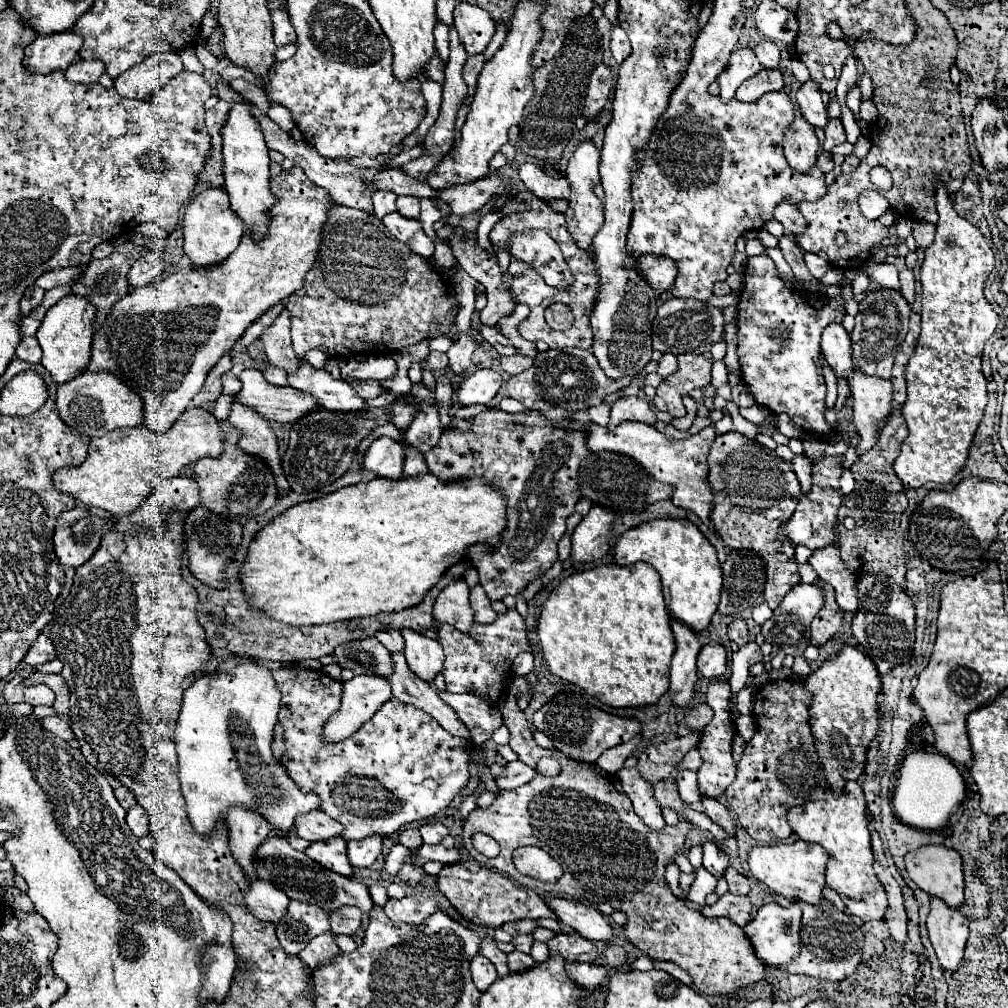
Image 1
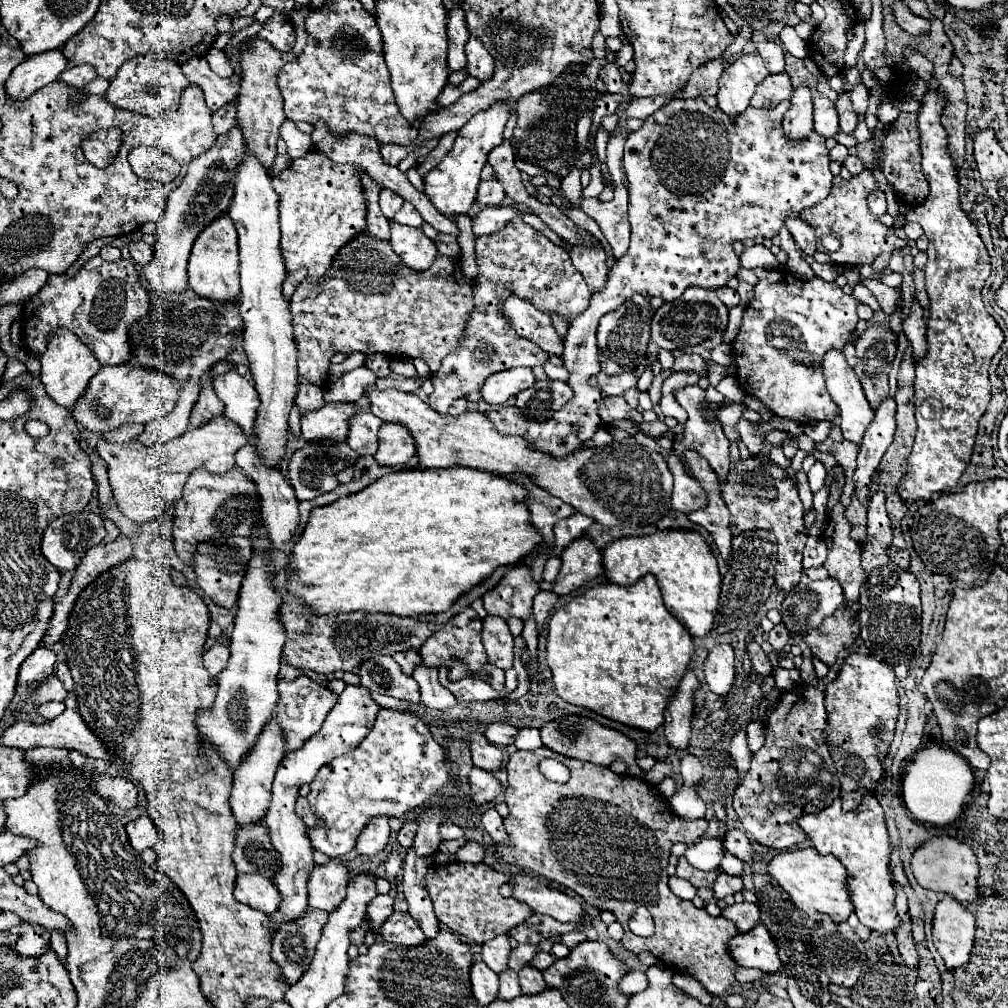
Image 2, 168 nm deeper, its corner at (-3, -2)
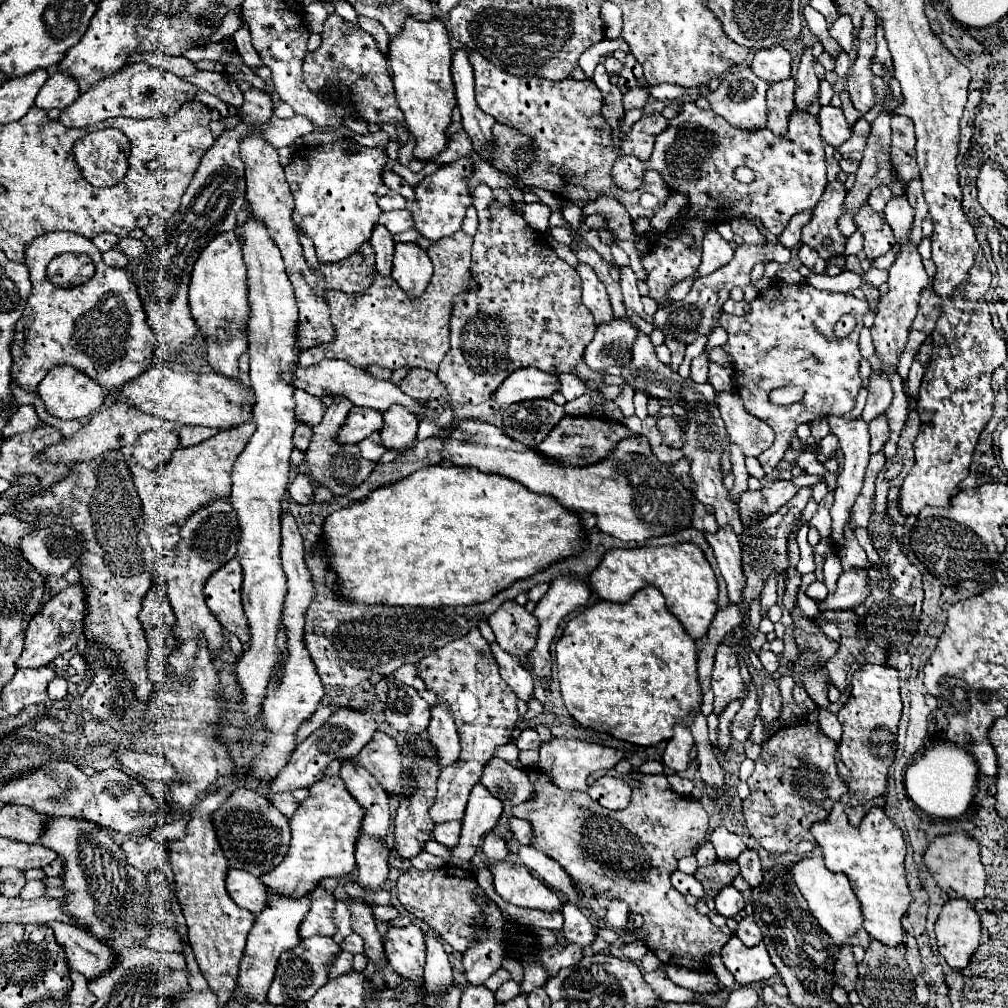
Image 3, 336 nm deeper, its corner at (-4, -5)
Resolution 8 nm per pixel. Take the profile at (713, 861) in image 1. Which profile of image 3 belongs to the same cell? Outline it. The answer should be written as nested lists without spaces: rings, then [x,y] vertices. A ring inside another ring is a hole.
[[[733,885],[723,887],[717,897],[715,897],[715,911],[725,915],[725,917],[733,917],[735,913],[739,913],[745,907],[745,899],[741,895],[739,889],[735,889]]]

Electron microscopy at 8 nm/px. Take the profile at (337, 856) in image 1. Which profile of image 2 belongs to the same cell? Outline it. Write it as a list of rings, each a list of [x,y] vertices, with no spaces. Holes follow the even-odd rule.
[[[332,860],[328,866],[314,866],[312,878],[308,882],[308,906],[330,914],[344,900],[348,880],[348,868],[336,860]]]

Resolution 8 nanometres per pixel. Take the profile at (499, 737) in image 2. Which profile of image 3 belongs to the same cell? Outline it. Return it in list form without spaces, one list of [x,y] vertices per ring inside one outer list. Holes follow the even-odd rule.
[[[523,729],[521,735],[513,741],[517,745],[517,749],[539,749],[541,741],[535,729]]]

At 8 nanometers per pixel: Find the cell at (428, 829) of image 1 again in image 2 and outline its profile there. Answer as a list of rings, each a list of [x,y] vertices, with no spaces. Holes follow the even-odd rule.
[[[444,824],[440,828],[440,834],[442,834],[442,840],[460,840],[460,838],[464,838],[464,830],[456,824]]]

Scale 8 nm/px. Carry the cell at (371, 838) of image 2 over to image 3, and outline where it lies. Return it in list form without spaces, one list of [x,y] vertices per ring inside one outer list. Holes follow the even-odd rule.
[[[351,759],[341,763],[341,777],[349,787],[349,793],[355,795],[355,799],[365,807],[361,831],[373,839],[385,839],[389,833],[389,797],[385,791],[381,791],[379,783],[373,779],[373,775],[369,775],[369,771],[353,765]]]

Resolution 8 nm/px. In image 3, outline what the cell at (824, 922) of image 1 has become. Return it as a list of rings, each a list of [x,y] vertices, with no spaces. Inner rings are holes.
[[[841,945],[835,961],[835,981],[849,993],[855,989],[857,977],[859,973],[857,973],[857,961],[853,957],[853,951],[849,945]]]

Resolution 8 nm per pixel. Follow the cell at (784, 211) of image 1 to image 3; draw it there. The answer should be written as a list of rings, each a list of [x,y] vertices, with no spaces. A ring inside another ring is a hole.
[[[801,243],[801,245],[799,245],[799,259],[801,259],[801,263],[803,263],[805,267],[813,269],[813,273],[825,273],[825,265],[827,265],[827,263],[819,257],[819,253],[817,253],[813,247]]]

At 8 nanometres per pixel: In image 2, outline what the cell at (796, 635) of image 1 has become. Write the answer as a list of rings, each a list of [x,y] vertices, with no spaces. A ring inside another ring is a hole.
[[[804,572],[782,604],[782,622],[790,632],[802,636],[808,628],[820,626],[822,618],[836,612],[844,602],[844,590],[836,578],[814,582]]]

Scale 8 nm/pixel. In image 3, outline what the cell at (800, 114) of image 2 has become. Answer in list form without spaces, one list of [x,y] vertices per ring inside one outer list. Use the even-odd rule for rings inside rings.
[[[805,49],[799,69],[797,69],[797,77],[795,77],[795,105],[809,111],[809,107],[813,105],[813,101],[819,95],[819,79],[813,71],[813,63],[815,57],[811,55],[811,49]]]

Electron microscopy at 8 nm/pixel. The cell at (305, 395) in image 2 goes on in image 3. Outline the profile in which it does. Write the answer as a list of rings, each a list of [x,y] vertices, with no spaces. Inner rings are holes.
[[[297,421],[297,429],[295,429],[295,437],[293,437],[293,443],[297,449],[305,451],[311,443],[311,437],[313,437],[313,427],[303,423],[303,421]]]

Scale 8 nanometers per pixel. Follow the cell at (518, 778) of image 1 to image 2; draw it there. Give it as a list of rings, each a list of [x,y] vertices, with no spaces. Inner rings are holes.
[[[472,768],[468,774],[468,782],[470,782],[470,804],[488,804],[494,802],[500,794],[502,794],[502,786],[498,782],[498,778],[490,772],[482,772],[480,768]]]

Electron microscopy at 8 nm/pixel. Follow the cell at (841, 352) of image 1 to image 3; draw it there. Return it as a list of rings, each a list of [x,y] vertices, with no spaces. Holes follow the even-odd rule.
[[[855,417],[855,419],[835,419],[831,425],[831,433],[839,439],[839,445],[845,453],[845,461],[843,461],[843,467],[839,469],[839,475],[837,475],[837,489],[835,489],[835,501],[833,501],[833,507],[831,507],[831,517],[833,517],[833,541],[835,543],[841,543],[841,535],[843,535],[843,527],[845,523],[849,521],[851,517],[851,507],[861,491],[861,483],[863,483],[863,475],[865,475],[865,469],[867,469],[867,463],[869,463],[869,423],[863,421],[863,417]]]

